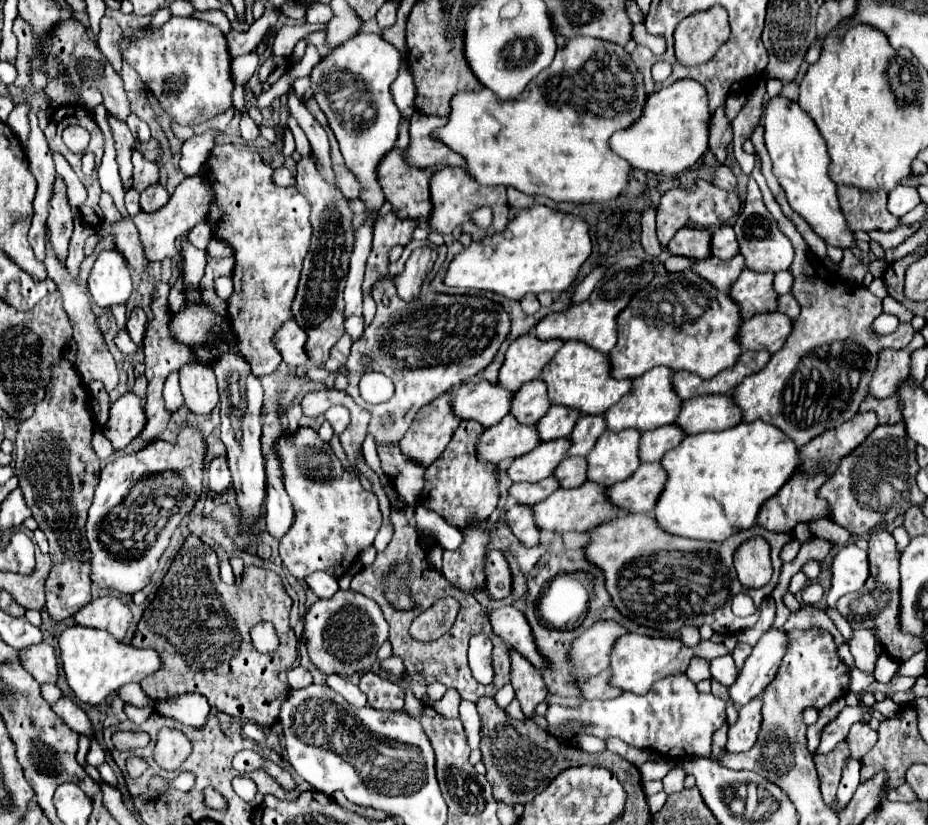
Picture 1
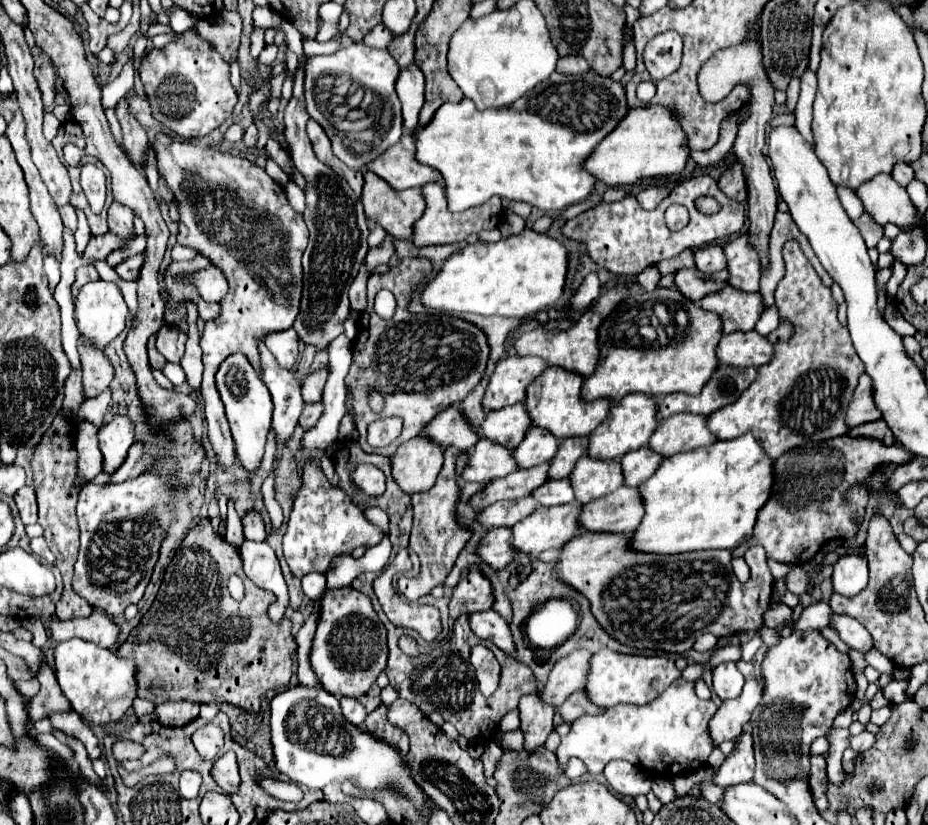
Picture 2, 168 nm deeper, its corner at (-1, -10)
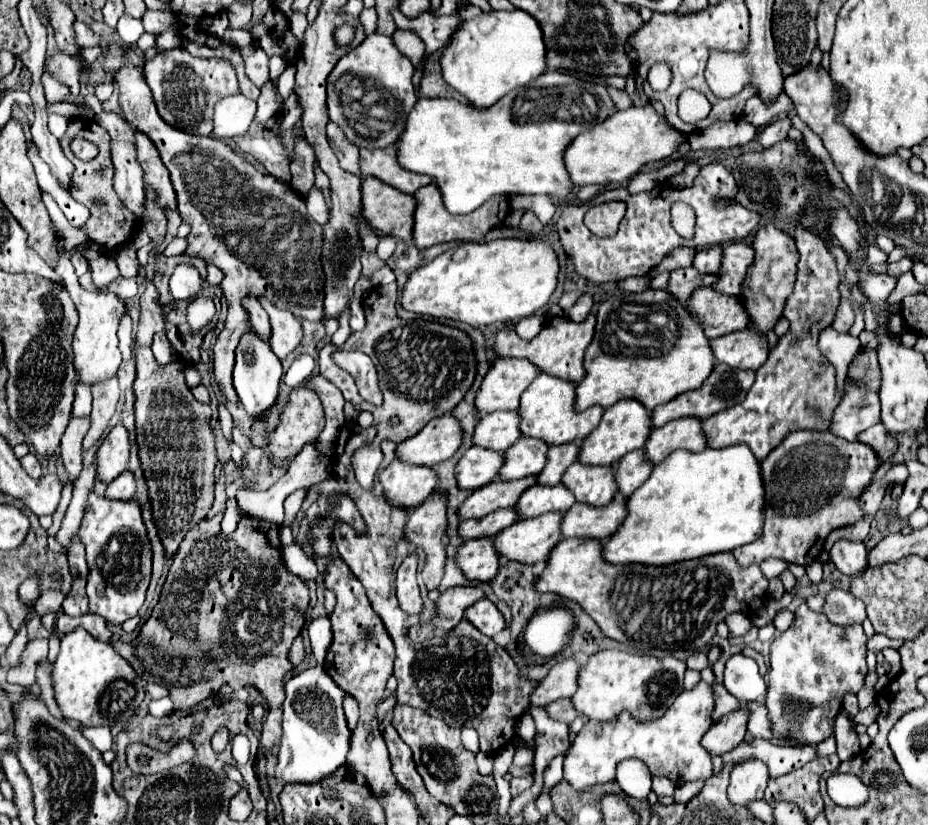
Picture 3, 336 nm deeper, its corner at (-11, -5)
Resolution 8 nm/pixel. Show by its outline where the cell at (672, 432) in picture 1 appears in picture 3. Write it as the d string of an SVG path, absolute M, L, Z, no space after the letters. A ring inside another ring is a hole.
M633 450L627 456L623 456L623 460L619 460L617 464L619 492L625 496L631 496L631 492L635 492L647 480L653 468L655 464L647 460L643 450Z

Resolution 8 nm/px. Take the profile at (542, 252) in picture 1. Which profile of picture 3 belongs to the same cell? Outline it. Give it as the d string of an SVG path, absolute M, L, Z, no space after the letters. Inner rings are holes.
M513 238L513 240L493 240L493 242L467 242L463 244L463 248L467 250L467 256L463 260L455 260L455 250L449 250L437 256L433 262L415 270L409 282L403 286L403 296L401 296L403 308L423 316L451 318L451 320L467 322L475 328L483 328L495 322L515 322L533 316L549 302L551 294L557 288L557 276L561 266L557 252L547 242Z

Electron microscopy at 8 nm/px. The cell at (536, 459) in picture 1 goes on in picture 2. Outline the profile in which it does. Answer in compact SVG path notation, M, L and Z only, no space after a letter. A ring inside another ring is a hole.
M549 463L537 465L533 469L517 469L507 477L493 479L489 481L479 493L471 497L471 505L477 509L485 509L487 505L493 505L495 501L505 501L505 499L521 499L533 493L543 481L547 481L547 469Z

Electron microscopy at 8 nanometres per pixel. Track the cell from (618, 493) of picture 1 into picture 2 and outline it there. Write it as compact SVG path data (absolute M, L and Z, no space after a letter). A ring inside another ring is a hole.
M623 485L621 489L609 493L609 497L601 497L597 501L591 501L589 505L583 505L579 513L579 529L593 533L631 533L633 529L637 529L637 523L641 523L641 517L643 505L637 489L629 489Z

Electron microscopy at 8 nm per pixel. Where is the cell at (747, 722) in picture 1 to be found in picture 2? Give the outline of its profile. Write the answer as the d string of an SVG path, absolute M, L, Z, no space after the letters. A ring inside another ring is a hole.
M745 731L737 739L737 749L717 769L717 777L713 779L713 783L719 785L721 789L727 789L729 785L749 783L753 781L753 769L755 769L755 759L753 759L751 733Z

